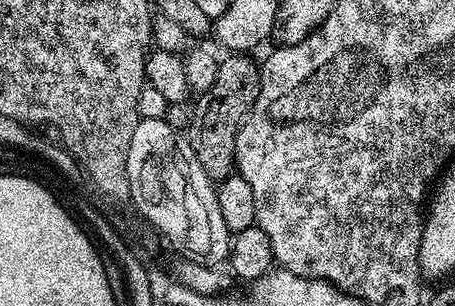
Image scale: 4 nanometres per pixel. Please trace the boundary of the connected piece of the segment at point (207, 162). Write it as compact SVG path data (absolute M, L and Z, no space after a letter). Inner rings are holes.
M227 55L219 62L219 70L217 71L217 79L213 79L213 87L209 87L209 91L205 91L195 105L195 114L191 120L189 136L191 136L191 149L189 145L189 153L193 158L194 164L207 177L212 177L215 183L225 180L236 172L235 168L235 148L237 147L237 135L239 128L243 126L243 118L247 116L259 94L259 71L260 66L250 61L247 55Z

